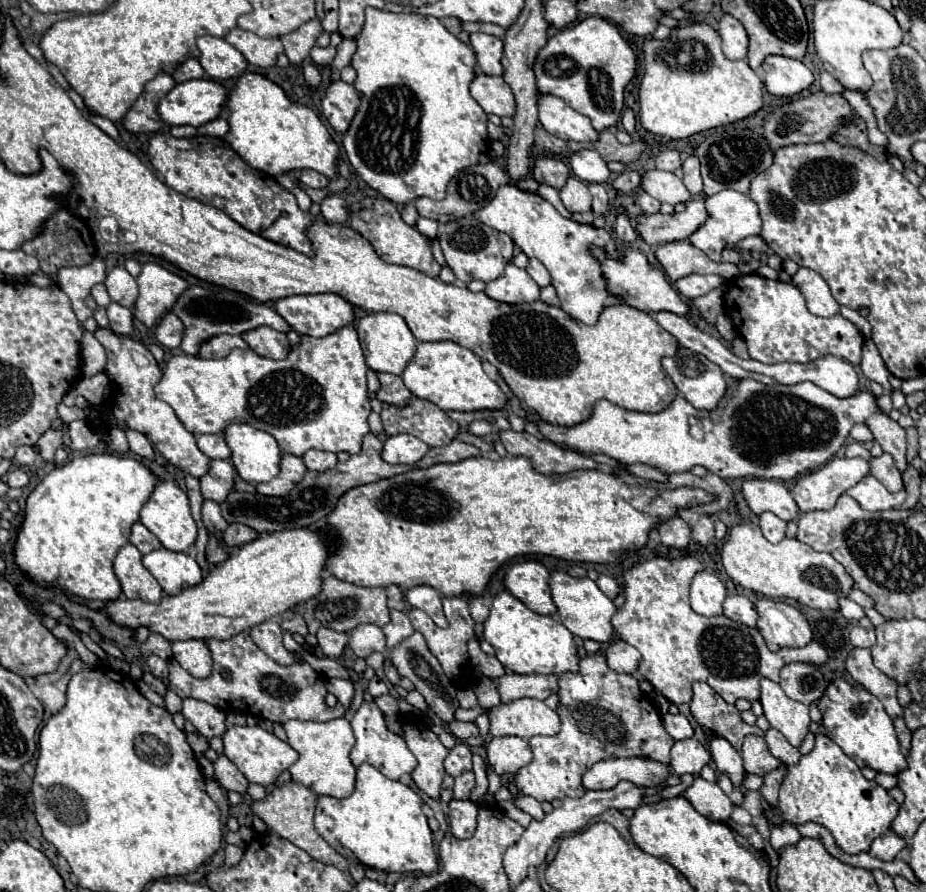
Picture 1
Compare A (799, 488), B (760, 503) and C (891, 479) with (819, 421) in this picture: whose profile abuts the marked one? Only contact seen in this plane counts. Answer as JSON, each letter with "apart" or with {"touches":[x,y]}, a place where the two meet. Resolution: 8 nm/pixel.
{"A":{"touches":[814,469]},"B":{"touches":[766,478]},"C":{"touches":[894,461]}}

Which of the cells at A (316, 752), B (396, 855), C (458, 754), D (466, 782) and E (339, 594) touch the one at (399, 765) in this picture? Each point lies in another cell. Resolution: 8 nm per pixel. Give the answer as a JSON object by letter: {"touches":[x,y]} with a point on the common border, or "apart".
{"A":{"touches":[352,745]},"B":{"touches":[378,770]},"C":"apart","D":"apart","E":"apart"}

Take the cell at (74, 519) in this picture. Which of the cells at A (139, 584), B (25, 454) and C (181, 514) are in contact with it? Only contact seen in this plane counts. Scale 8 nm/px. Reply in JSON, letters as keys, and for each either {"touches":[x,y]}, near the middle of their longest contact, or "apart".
{"A":{"touches":[114,571]},"B":"apart","C":{"touches":[147,500]}}

